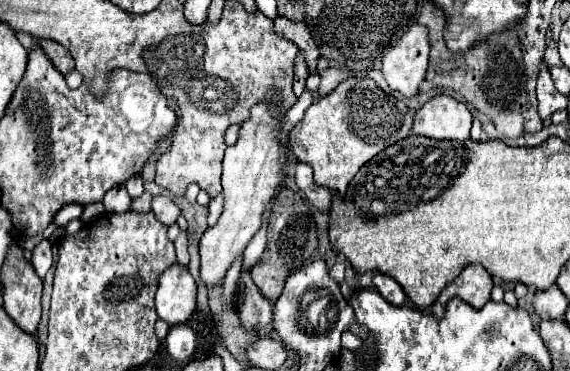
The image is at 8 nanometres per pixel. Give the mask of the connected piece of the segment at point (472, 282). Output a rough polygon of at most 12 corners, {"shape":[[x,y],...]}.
{"shape":[[471,264],[443,288],[431,306],[441,318],[455,296],[473,308],[489,300],[493,278]]}

